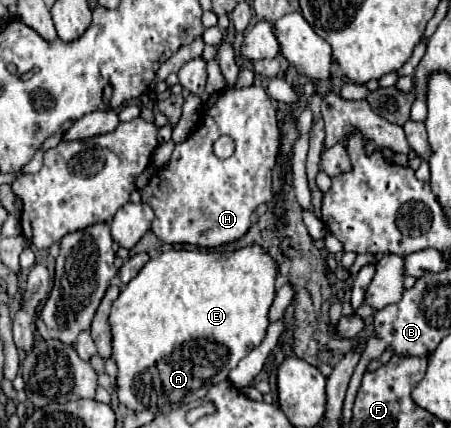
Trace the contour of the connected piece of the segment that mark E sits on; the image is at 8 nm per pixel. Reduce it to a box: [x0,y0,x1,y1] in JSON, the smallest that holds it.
[109,246,275,412]

